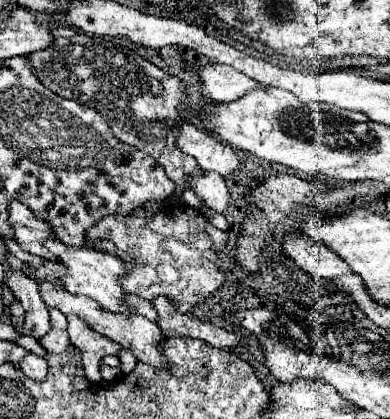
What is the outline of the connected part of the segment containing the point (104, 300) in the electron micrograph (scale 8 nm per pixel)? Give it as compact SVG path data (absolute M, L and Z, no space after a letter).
M49 238L45 240L45 248L49 248L51 254L65 266L65 274L61 276L61 282L71 294L85 294L85 296L97 300L103 308L107 308L111 312L131 314L131 310L121 306L121 298L125 296L125 292L119 284L119 276L125 274L125 266L123 266L121 258L107 254L107 252L93 250L93 248L71 248L71 246L65 246L65 244L49 240Z

